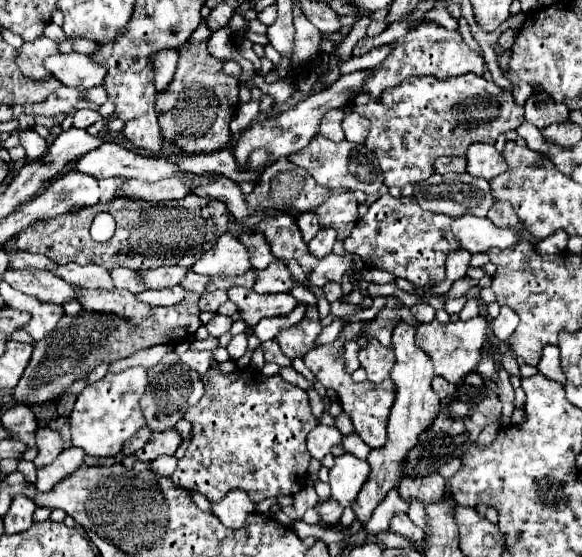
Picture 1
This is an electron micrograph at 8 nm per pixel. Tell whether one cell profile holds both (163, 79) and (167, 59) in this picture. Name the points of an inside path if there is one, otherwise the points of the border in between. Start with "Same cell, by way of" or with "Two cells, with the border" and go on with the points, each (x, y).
Same cell, by way of (166, 69)

